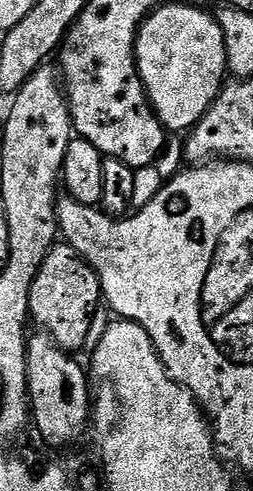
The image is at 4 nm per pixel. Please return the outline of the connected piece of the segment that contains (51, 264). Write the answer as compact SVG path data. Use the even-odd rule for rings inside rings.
M55 244L50 250L36 283L32 283L30 296L30 315L33 324L53 339L55 345L67 351L82 349L90 337L90 328L94 325L94 316L98 313L98 304L103 304L102 284L98 273L70 245Z

